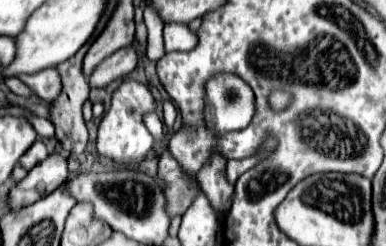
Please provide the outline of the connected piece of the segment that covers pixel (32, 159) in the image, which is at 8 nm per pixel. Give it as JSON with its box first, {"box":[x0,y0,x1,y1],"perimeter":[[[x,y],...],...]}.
{"box":[20,139,48,169],"perimeter":[[[36,139],[34,145],[20,157],[20,165],[22,165],[24,169],[32,169],[36,163],[40,163],[40,161],[46,159],[46,157],[48,157],[48,149],[46,149],[44,141],[42,141],[42,139]]]}

